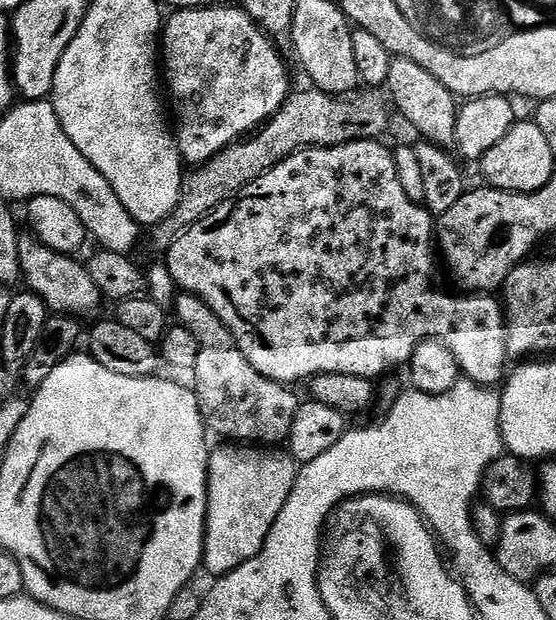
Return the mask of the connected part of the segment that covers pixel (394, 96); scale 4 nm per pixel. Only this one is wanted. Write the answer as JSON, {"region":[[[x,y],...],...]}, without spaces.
{"region":[[[395,58],[388,70],[388,82],[385,91],[391,105],[422,135],[421,139],[437,148],[450,150],[455,147],[456,118],[458,117],[459,101],[435,78],[428,74],[424,66],[416,62],[408,62],[408,58]]]}

